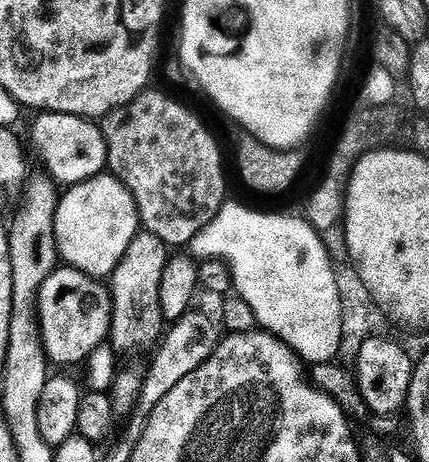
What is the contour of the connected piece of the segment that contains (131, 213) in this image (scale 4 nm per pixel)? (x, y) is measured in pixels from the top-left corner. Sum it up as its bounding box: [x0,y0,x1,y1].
[55,174,140,278]

